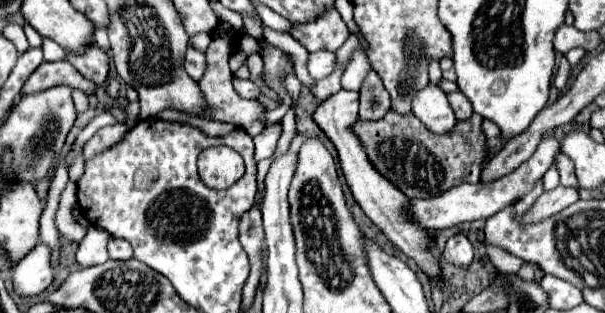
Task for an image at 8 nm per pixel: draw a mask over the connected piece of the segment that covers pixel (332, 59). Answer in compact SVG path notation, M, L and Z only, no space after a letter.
M319 50L309 54L309 62L307 62L307 70L315 80L327 78L333 70L337 68L337 56L333 52L327 50Z

